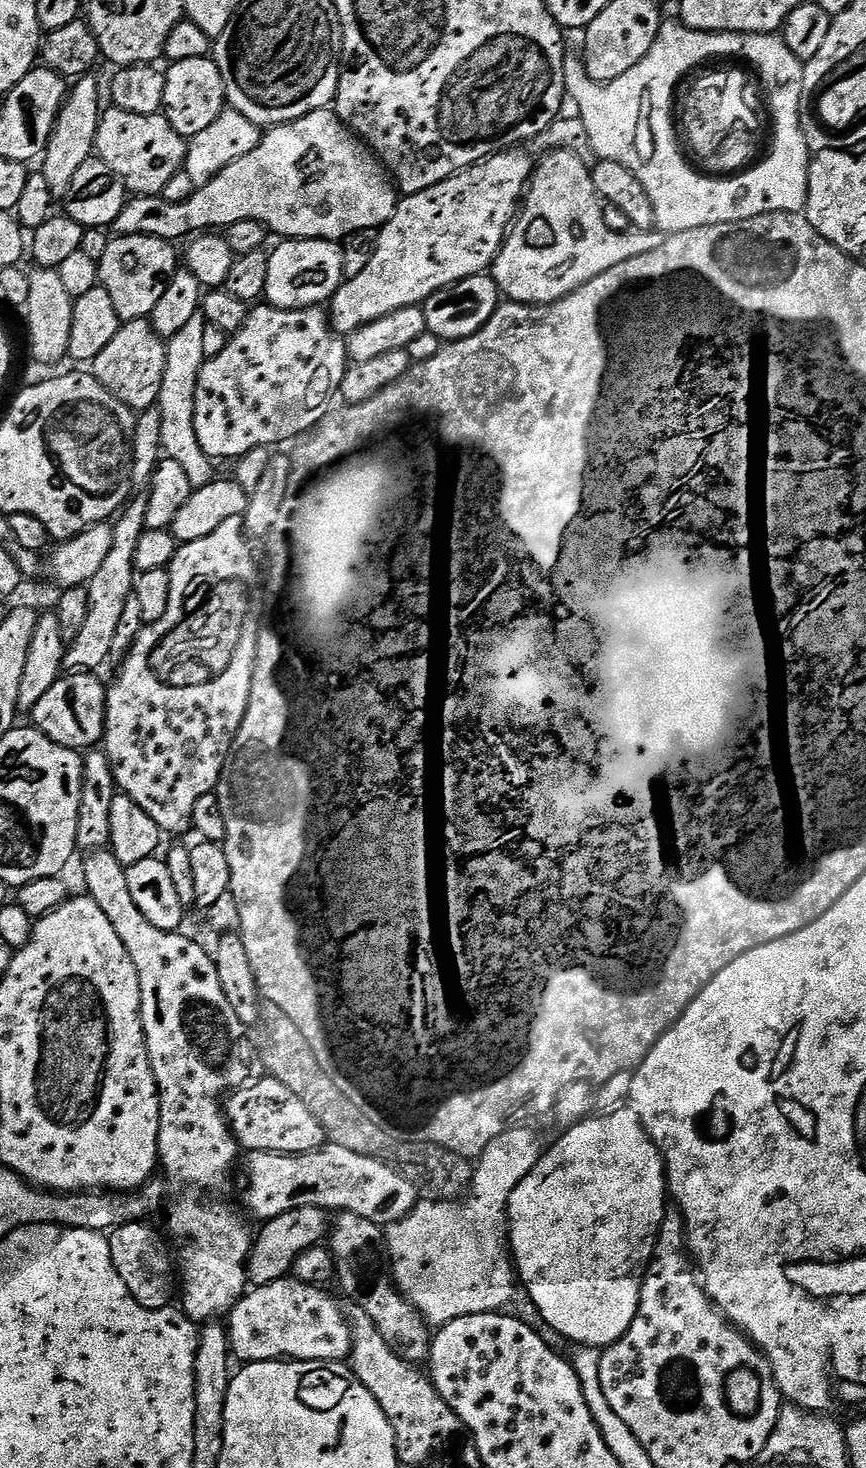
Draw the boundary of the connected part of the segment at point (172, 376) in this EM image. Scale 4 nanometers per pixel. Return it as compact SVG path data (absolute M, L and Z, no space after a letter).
M198 311L176 335L169 337L166 369L157 400L157 408L162 414L161 449L169 459L176 460L182 466L193 489L208 485L216 476L215 463L198 444L194 431L194 395L197 394L198 374L207 360L203 347L206 324L203 311Z

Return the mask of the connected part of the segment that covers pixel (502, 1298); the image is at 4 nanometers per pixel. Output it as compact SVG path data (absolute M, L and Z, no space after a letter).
M528 1127L507 1128L502 1135L494 1138L494 1142L490 1142L490 1146L475 1161L472 1187L459 1203L424 1198L410 1214L406 1214L406 1218L397 1224L387 1225L386 1256L390 1261L392 1279L408 1303L424 1315L424 1321L430 1326L454 1322L454 1318L470 1314L507 1309L507 1304L516 1296L516 1288L518 1292L518 1273L508 1242L508 1203L518 1182L534 1170L542 1155L540 1136Z

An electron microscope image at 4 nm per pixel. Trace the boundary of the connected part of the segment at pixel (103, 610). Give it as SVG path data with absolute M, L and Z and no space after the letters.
M144 494L138 496L119 513L112 529L113 545L110 546L110 552L98 572L86 585L89 590L89 614L86 615L77 640L72 642L64 653L65 669L100 670L96 668L102 667L112 656L111 647L114 634L117 633L118 622L121 621L127 600L134 595L134 585L138 577L135 551L138 550L139 539L142 538L146 529L148 498Z

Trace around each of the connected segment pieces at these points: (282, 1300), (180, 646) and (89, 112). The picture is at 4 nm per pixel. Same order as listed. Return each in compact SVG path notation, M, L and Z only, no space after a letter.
M295 1278L245 1291L226 1320L233 1357L253 1364L282 1359L347 1361L352 1350L350 1321L345 1309L340 1309L335 1298L326 1293L324 1288L303 1284Z
M244 516L238 518L230 518L226 522L222 522L222 526L218 526L218 530L214 530L214 534L206 534L206 538L198 538L189 544L180 544L177 547L176 553L172 558L172 563L166 568L170 578L169 602L166 604L166 612L157 621L144 626L140 633L137 634L136 640L133 641L131 648L128 649L123 657L124 665L120 668L120 677L107 689L108 705L106 706L106 722L104 723L104 739L102 741L102 751L108 756L108 760L112 766L113 778L116 780L116 787L121 793L124 793L130 799L138 804L157 823L161 833L168 832L192 832L193 831L193 816L195 814L195 804L203 796L213 795L217 791L218 785L224 774L224 765L227 764L229 755L235 745L236 735L242 726L242 722L246 718L246 712L250 706L251 684L254 682L254 670L256 669L256 651L258 650L259 634L262 629L260 623L260 615L264 612L264 592L265 589L256 581L256 568L252 568L252 560L248 560L248 548L244 548L244 543L248 540L246 531L244 532Z
M89 74L87 76L79 77L73 84L74 88L69 89L63 107L60 108L59 118L56 119L55 128L51 132L51 138L47 142L47 150L44 152L40 164L40 171L46 182L49 183L50 192L53 199L62 200L66 193L69 192L70 182L73 181L75 174L85 164L95 151L97 126L100 121L100 114L102 111L102 103L100 104L100 86L95 75Z

